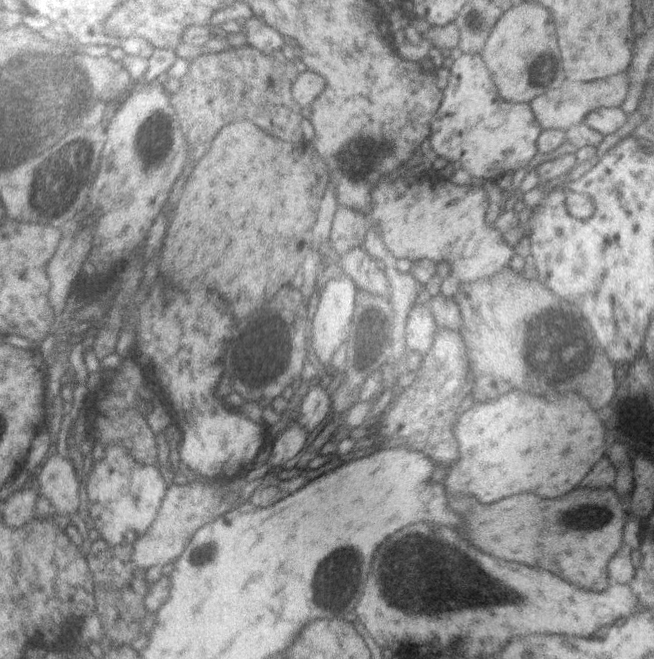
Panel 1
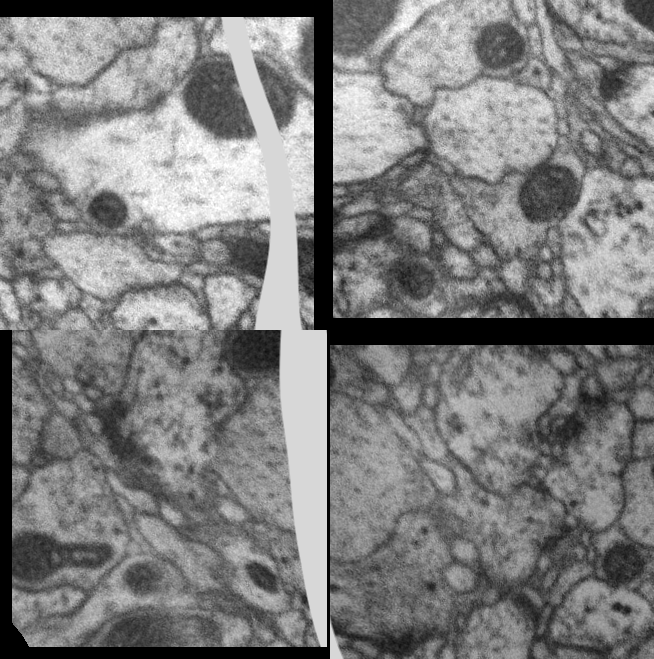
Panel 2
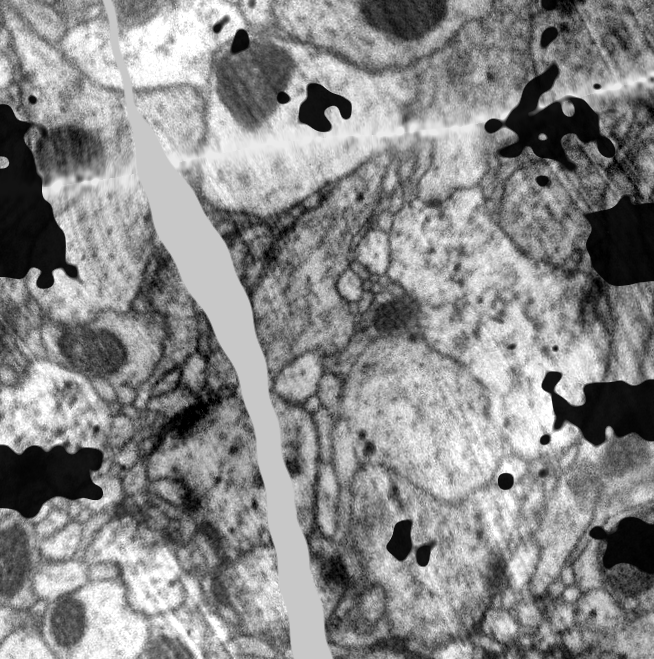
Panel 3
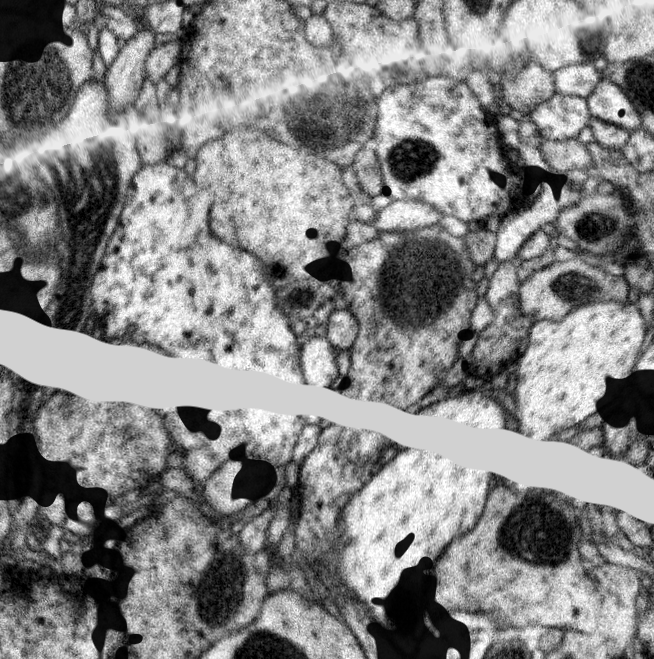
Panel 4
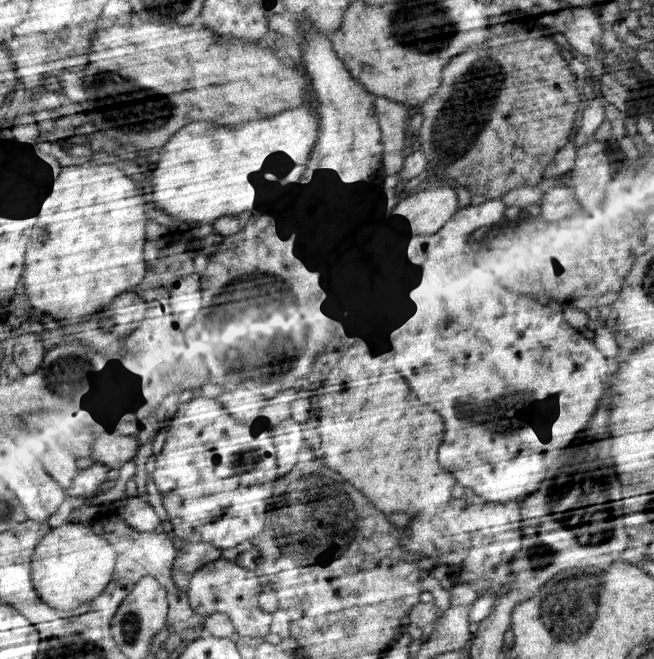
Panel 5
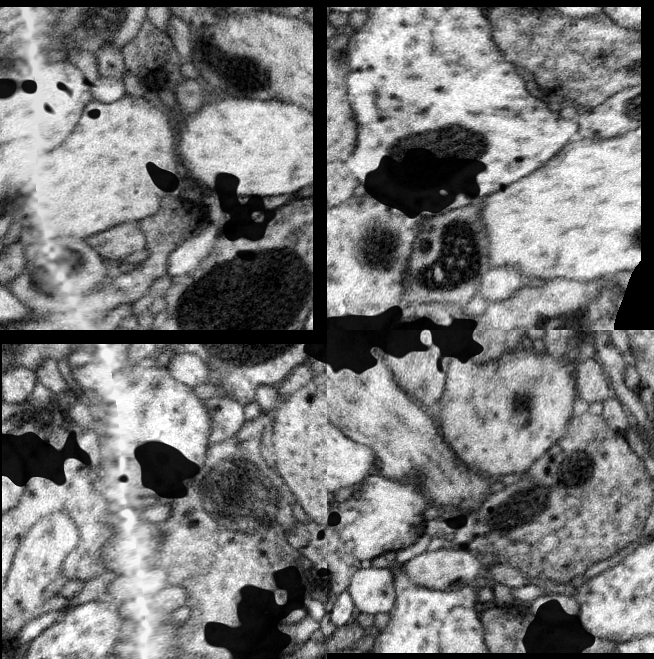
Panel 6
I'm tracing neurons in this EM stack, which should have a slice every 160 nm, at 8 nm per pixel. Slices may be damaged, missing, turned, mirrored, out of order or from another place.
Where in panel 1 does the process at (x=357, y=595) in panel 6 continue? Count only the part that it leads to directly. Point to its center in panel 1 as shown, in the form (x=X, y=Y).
(x=292, y=441)

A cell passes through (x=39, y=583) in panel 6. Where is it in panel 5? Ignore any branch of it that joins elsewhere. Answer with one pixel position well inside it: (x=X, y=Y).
(x=142, y=613)

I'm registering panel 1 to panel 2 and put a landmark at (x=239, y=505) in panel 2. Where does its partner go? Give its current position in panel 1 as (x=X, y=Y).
(x=178, y=193)

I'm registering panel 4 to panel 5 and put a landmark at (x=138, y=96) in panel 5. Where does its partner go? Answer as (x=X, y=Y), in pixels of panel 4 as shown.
(x=523, y=553)

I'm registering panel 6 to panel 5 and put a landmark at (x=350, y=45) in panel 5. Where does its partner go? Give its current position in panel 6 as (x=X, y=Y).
(x=456, y=408)

